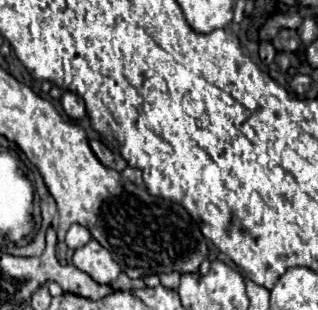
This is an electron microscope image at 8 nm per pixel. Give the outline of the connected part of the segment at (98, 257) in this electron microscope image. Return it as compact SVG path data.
M90 241L88 245L80 247L74 251L72 257L74 267L78 267L80 271L88 273L96 283L100 285L112 285L118 275L120 275L120 267L118 263L112 259L112 255L98 243L98 241Z

